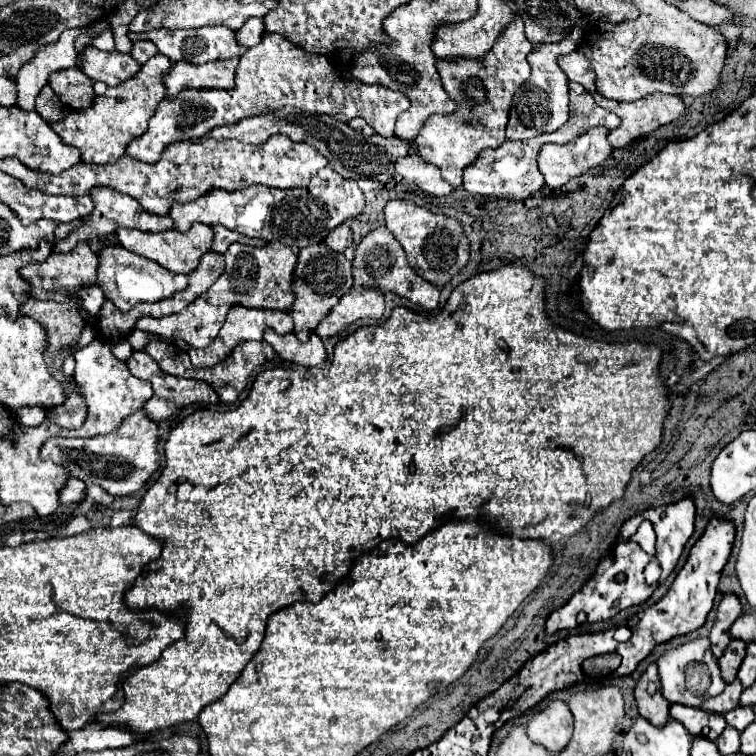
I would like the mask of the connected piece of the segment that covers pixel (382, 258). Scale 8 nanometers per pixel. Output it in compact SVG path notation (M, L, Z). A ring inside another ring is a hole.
M369 233L361 239L353 257L353 277L359 279L363 287L383 287L399 297L411 299L423 309L435 309L439 305L439 289L415 273L415 269L407 263L401 243L393 237L393 233Z

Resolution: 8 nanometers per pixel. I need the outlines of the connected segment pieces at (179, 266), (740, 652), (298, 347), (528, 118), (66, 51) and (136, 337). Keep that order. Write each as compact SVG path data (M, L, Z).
M197 223L197 225L191 225L191 229L187 233L179 233L175 229L169 229L165 233L145 233L145 231L137 231L137 229L117 229L117 237L119 237L119 243L125 249L157 261L159 265L163 265L165 269L169 269L173 273L189 273L197 267L201 255L205 255L209 251L213 231L211 231L209 225Z
M733 639L729 643L729 647L725 649L723 657L719 659L719 667L721 667L721 675L727 683L731 683L735 677L737 677L737 671L739 671L739 665L745 657L745 641L737 641Z
M267 329L263 339L285 361L305 365L305 367L323 367L325 363L325 347L317 333L313 333L313 337L309 337L307 343L301 343L297 341L297 337L293 337L293 333L279 335L279 333L273 333L273 329Z
M579 25L573 27L573 31L569 33L569 37L565 37L565 41L559 43L545 43L539 45L537 49L533 49L527 57L529 65L531 65L531 77L525 81L525 85L521 85L513 97L513 105L511 105L511 113L509 113L509 125L507 125L507 139L531 139L543 133L551 133L557 131L561 125L565 125L567 121L567 77L565 73L559 69L557 65L557 57L571 53L577 49L577 45L583 39L583 29Z
M83 29L65 31L55 45L41 49L39 55L35 55L35 59L21 69L21 73L17 75L17 107L35 109L35 99L39 91L47 85L49 73L75 65L75 39L81 33Z
M133 329L133 333L127 337L127 341L133 345L133 349L137 351L137 349L143 349L145 345L147 345L147 341L149 339L157 339L155 335L147 335L147 333L141 333L141 331L137 331L137 329Z

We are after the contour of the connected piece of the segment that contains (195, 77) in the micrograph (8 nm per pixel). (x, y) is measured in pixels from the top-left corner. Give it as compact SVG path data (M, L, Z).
M239 59L211 61L205 65L193 63L173 63L171 69L163 75L165 97L177 97L185 89L233 89L235 85L235 67Z

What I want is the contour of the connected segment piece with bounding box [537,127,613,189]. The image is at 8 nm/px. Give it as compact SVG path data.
M589 129L587 133L583 133L581 137L577 137L571 143L565 145L557 145L557 143L545 143L539 151L539 171L545 177L545 185L551 189L563 187L565 183L569 183L573 177L583 175L587 169L593 169L597 165L601 165L609 155L611 155L611 143L607 141L607 129Z

